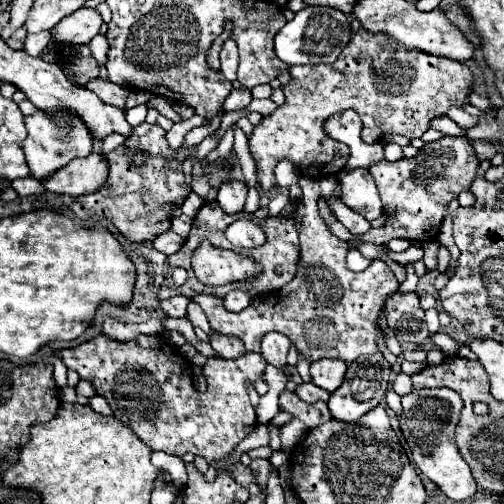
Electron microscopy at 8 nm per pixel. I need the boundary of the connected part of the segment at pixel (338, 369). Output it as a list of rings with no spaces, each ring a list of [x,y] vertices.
[[[320,359],[320,361],[314,361],[310,365],[310,375],[312,375],[314,385],[326,389],[328,393],[336,391],[342,385],[344,373],[346,373],[346,363],[340,359],[334,359],[334,361]]]

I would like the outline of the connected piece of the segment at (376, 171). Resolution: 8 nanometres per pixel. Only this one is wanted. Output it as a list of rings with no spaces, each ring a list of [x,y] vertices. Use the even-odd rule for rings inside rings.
[[[444,137],[440,141],[434,143],[426,143],[418,155],[414,159],[400,159],[396,163],[388,163],[388,161],[380,161],[376,165],[370,167],[370,173],[374,177],[374,183],[380,191],[382,203],[394,203],[396,205],[396,215],[386,219],[386,225],[380,229],[370,229],[366,235],[356,237],[358,241],[370,241],[376,245],[384,245],[390,239],[408,239],[408,241],[432,241],[438,237],[440,233],[440,223],[444,217],[444,209],[446,205],[456,199],[460,195],[460,191],[470,189],[474,177],[476,177],[476,169],[478,169],[478,161],[476,155],[472,153],[472,143],[466,137]]]

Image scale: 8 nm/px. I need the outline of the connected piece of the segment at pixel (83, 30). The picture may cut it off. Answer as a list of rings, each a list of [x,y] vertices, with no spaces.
[[[78,9],[76,13],[68,15],[56,29],[52,29],[52,39],[58,45],[86,45],[92,37],[98,35],[102,25],[102,15],[96,9]]]

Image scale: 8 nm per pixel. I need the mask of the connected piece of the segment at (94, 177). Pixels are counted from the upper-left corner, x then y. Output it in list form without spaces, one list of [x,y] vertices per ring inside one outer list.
[[[92,153],[84,159],[70,161],[66,167],[52,173],[42,181],[46,191],[66,193],[72,197],[94,193],[104,185],[104,177],[108,175],[108,161],[104,161],[102,153]]]

